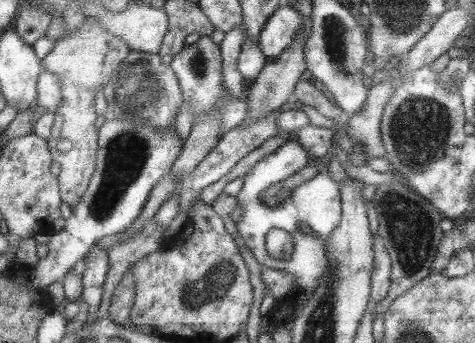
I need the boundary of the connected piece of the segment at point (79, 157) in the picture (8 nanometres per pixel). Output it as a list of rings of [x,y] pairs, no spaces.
[[[86,17],[84,26],[56,42],[42,59],[43,69],[58,76],[62,89],[62,105],[55,112],[55,124],[49,137],[53,161],[60,164],[61,198],[70,208],[76,207],[89,189],[97,171],[99,127],[96,126],[98,91],[111,79],[122,61],[132,53],[126,42],[114,38],[96,20]]]

